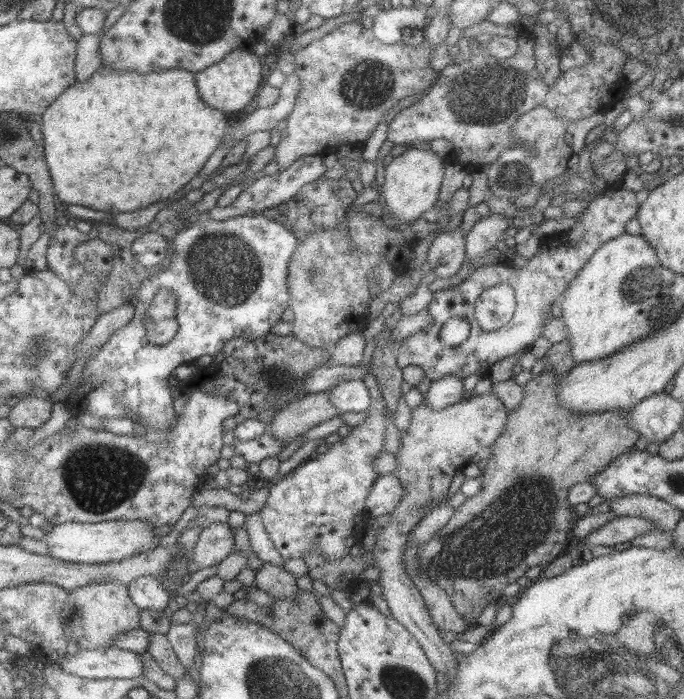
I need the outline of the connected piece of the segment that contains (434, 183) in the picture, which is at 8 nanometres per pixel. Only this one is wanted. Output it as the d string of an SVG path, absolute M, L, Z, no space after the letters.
M409 147L385 167L384 184L379 188L384 194L386 209L395 221L412 224L436 206L445 175L443 159L431 149Z

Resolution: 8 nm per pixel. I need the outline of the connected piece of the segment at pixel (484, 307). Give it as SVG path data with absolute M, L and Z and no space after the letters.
M485 290L476 298L475 321L482 330L495 331L510 322L514 308L512 296L506 290Z

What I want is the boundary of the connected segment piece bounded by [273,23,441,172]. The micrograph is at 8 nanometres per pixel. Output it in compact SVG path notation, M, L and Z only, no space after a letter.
M344 24L333 32L324 33L318 40L300 49L295 55L295 72L301 80L301 91L294 108L287 116L287 127L283 139L277 143L275 157L278 172L287 169L295 160L304 156L321 155L326 148L346 143L364 144L382 117L393 109L400 100L416 96L438 80L441 71L429 65L432 43L428 39L417 46L404 41L388 44L378 40L371 30L358 24Z

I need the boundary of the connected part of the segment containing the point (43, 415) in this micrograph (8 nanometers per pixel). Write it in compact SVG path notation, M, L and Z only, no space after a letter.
M26 394L12 402L7 418L14 427L36 429L50 418L52 406L50 400Z

